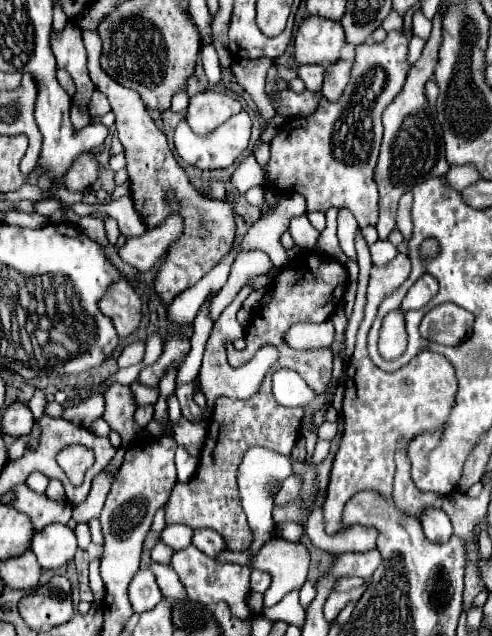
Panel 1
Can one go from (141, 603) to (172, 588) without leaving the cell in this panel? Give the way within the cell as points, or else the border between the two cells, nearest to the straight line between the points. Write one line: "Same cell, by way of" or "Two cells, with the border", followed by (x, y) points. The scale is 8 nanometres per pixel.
Two cells, with the border (149, 569), (151, 569), (151, 572), (153, 572), (153, 576), (155, 576), (157, 586), (159, 586), (159, 590), (162, 592), (164, 599)

